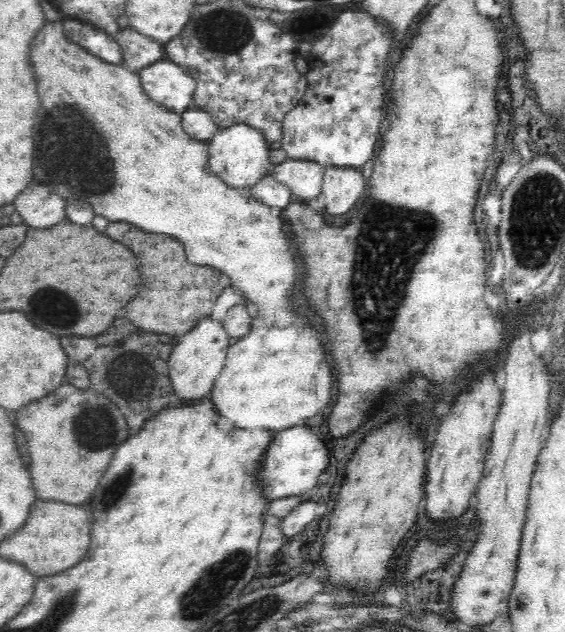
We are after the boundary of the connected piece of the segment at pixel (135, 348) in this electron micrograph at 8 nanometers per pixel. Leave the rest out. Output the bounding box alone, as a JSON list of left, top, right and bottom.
[61,317,177,435]

